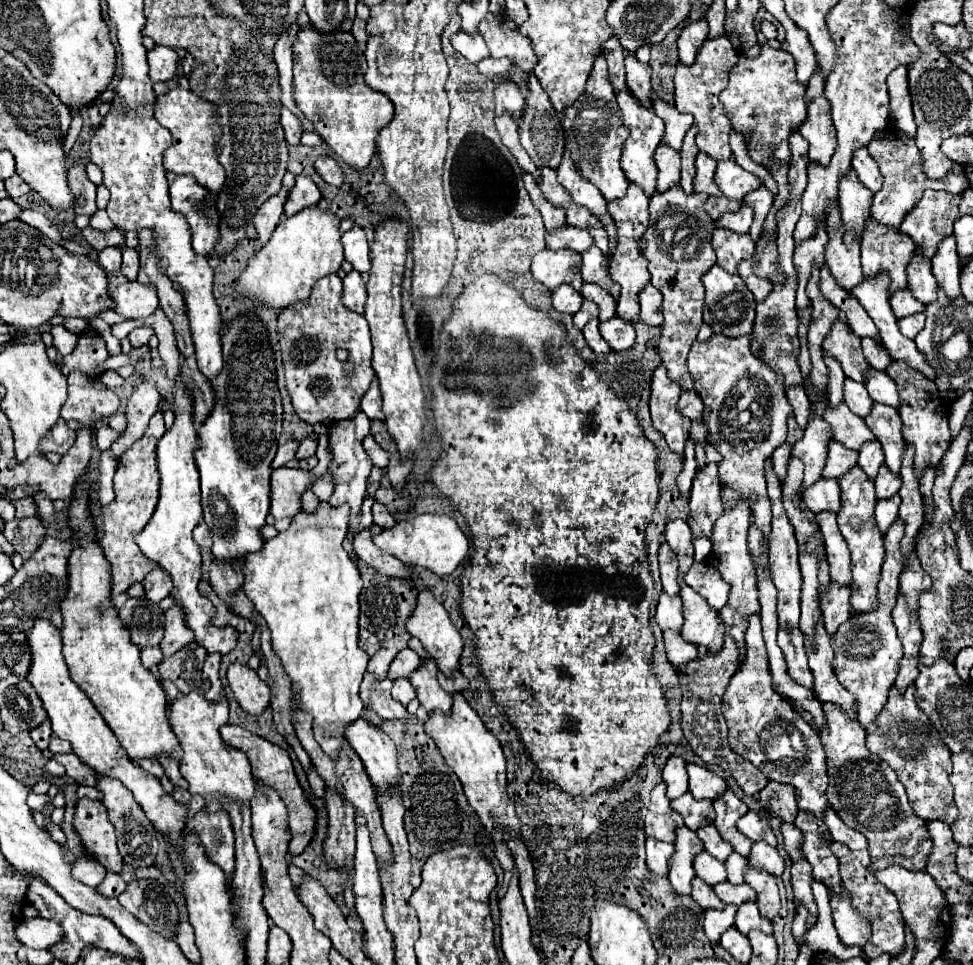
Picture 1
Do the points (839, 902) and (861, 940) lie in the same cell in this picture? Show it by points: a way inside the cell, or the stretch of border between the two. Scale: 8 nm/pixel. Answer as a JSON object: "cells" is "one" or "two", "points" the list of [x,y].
{"cells":"one","points":[[852,921]]}

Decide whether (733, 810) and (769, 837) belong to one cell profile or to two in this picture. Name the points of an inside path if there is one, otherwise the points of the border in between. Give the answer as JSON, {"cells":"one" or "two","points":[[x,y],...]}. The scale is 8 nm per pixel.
{"cells":"two","points":[[750,809],[747,812],[747,814],[745,814],[745,816],[743,816],[737,822],[737,828],[745,836],[748,836],[754,843]]}

